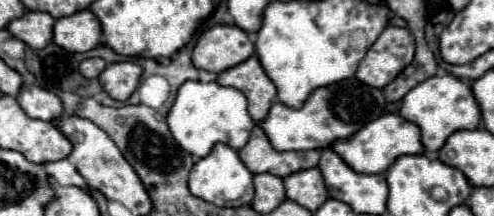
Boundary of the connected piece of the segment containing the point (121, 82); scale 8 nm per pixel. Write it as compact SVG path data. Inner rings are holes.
M123 61L123 63L111 63L101 75L99 75L99 83L103 85L103 89L117 101L127 101L131 97L131 93L137 89L139 79L141 79L143 67L139 67L137 63L131 61Z

